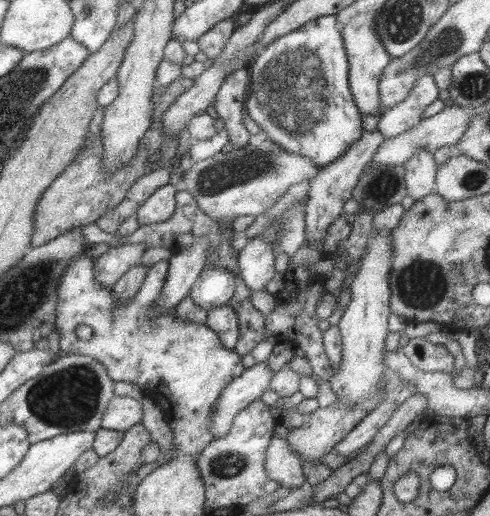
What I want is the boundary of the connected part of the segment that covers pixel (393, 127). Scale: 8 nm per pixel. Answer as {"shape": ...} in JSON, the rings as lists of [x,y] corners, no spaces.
{"shape":[[[431,74],[419,78],[401,103],[394,104],[381,112],[376,130],[385,139],[409,130],[422,118],[423,109],[437,98],[438,92]]]}

